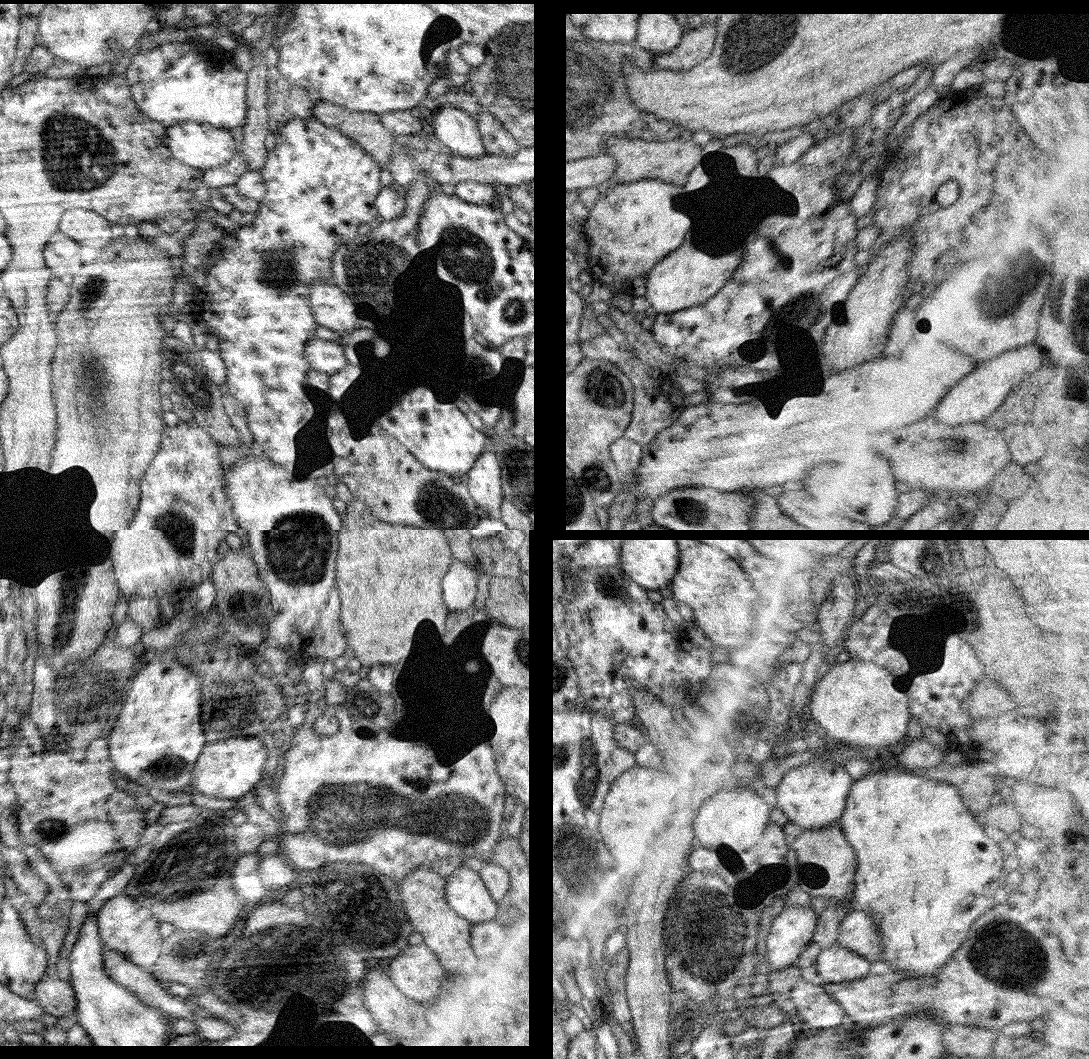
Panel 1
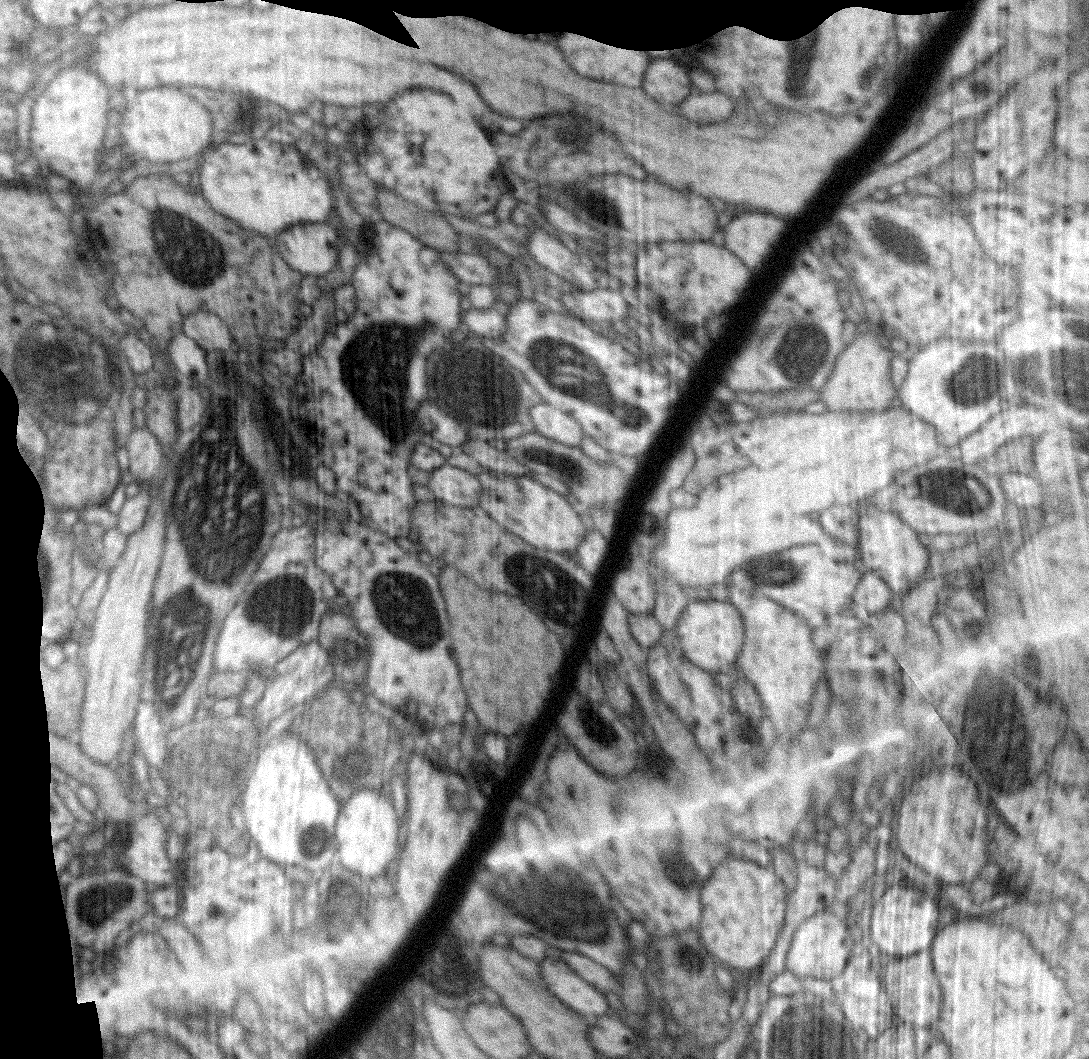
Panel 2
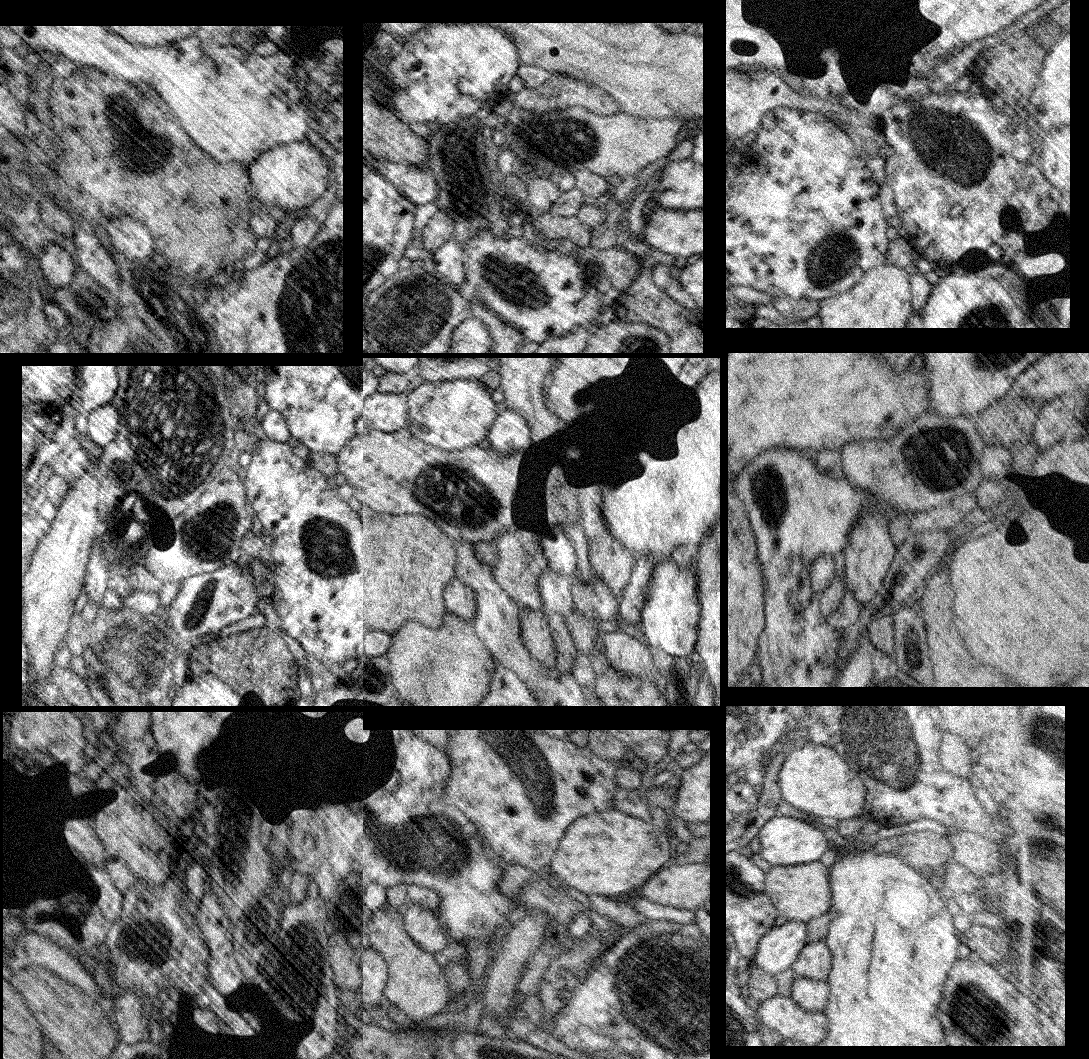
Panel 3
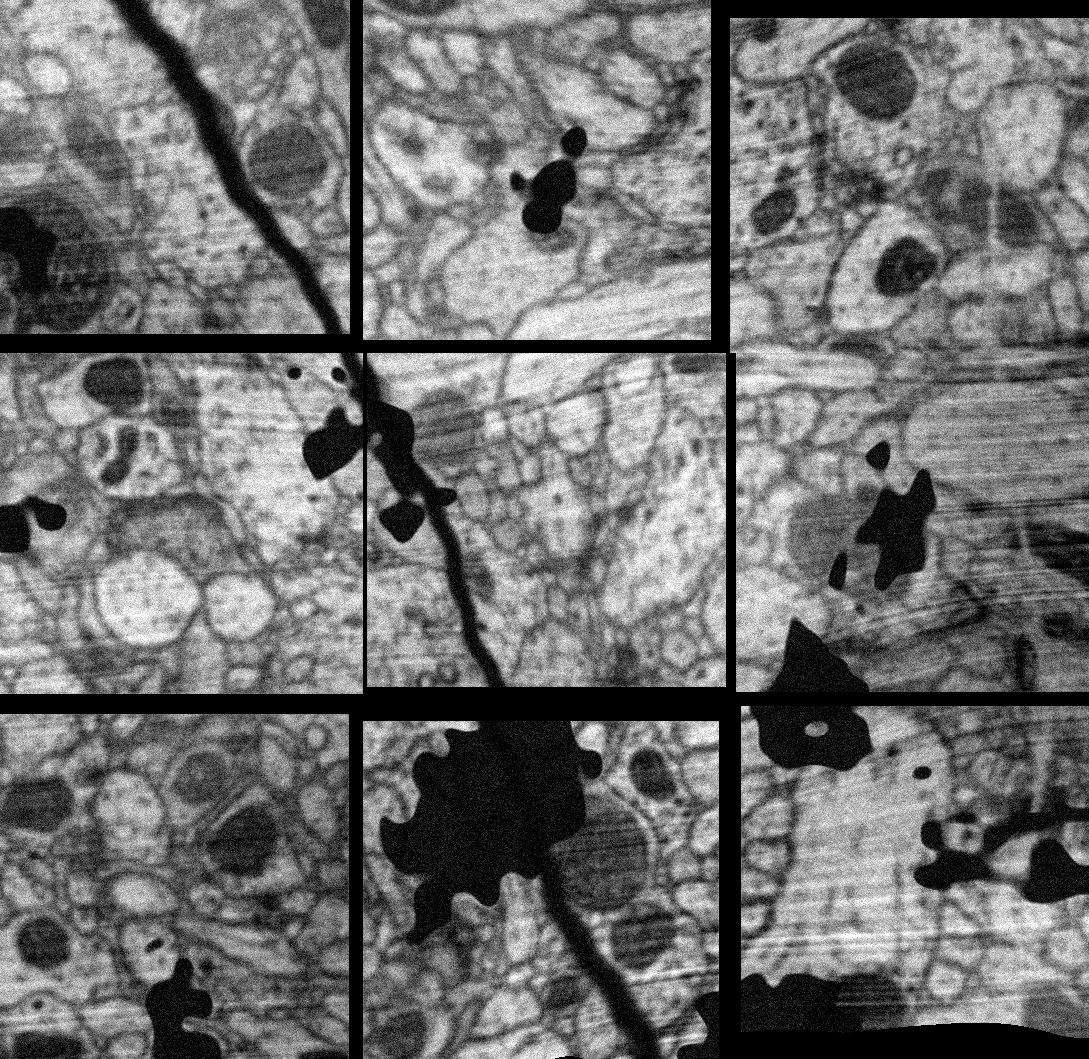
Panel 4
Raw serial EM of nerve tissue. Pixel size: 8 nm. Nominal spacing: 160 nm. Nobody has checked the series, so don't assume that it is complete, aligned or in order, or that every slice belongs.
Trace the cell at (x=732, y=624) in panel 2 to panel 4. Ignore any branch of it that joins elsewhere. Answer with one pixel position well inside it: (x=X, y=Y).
(x=578, y=422)

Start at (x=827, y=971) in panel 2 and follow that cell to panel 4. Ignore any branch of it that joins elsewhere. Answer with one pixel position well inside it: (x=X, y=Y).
(x=591, y=744)

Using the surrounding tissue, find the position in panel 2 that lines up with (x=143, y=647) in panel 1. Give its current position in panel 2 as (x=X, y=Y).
(x=260, y=708)

